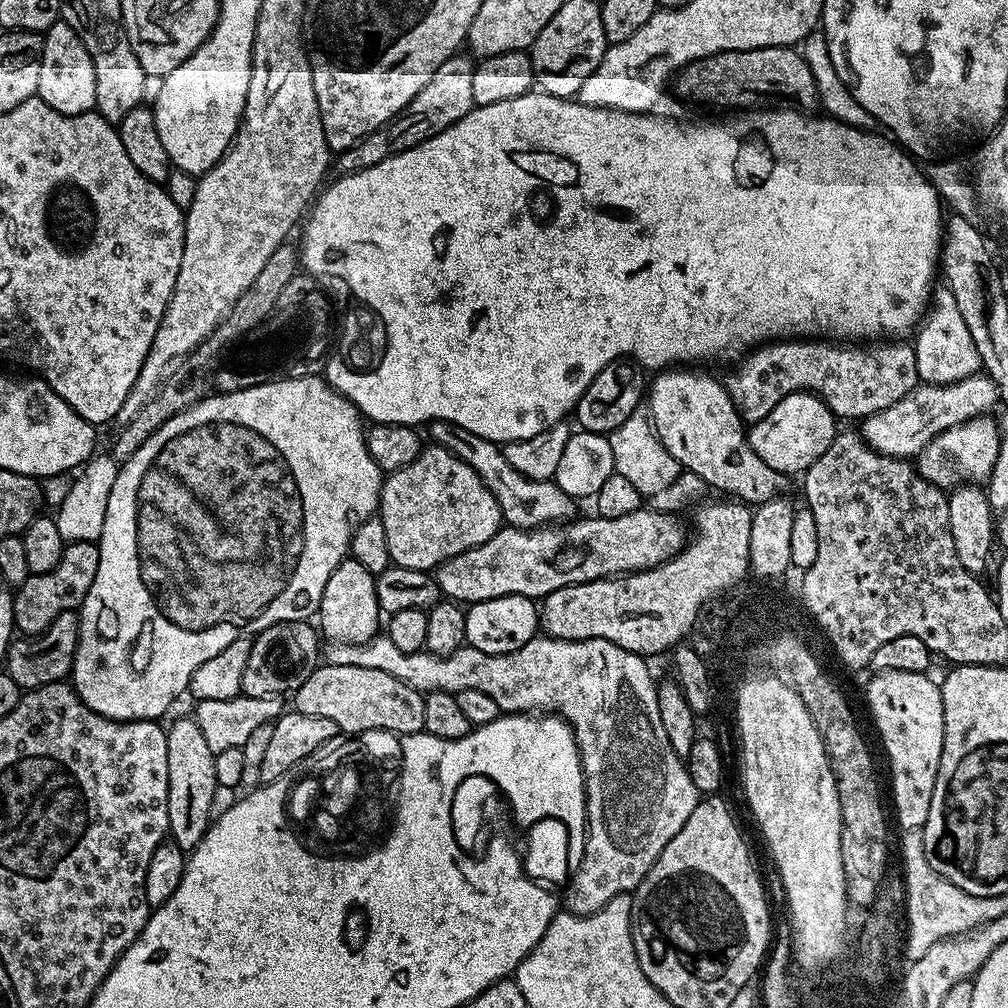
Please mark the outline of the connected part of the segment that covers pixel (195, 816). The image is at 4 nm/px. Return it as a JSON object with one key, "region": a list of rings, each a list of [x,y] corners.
{"region":[[[195,718],[176,720],[166,728],[166,770],[168,771],[168,830],[171,843],[185,853],[197,848],[208,833],[213,819],[212,803],[216,800],[218,785],[214,778],[214,758],[206,737]]]}

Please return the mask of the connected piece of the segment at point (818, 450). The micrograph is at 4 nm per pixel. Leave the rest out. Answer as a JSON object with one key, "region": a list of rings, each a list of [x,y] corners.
{"region":[[[791,392],[770,410],[770,414],[766,414],[766,418],[751,425],[746,435],[754,454],[758,454],[766,466],[785,474],[803,474],[819,456],[826,454],[826,446],[830,446],[837,434],[836,424],[837,417],[833,416],[825,400],[810,392]]]}

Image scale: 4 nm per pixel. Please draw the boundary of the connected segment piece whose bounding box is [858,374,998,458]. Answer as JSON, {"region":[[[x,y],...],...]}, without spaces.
{"region":[[[983,374],[967,376],[953,384],[921,383],[913,392],[906,394],[906,398],[898,398],[894,406],[886,406],[886,410],[863,417],[858,431],[868,447],[884,456],[912,458],[936,435],[991,413],[991,408],[997,407],[997,404],[996,383]]]}

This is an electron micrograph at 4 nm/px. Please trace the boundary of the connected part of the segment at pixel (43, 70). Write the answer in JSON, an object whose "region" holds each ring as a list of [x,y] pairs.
{"region":[[[63,22],[51,24],[43,33],[42,62],[38,74],[38,90],[36,95],[46,106],[58,110],[58,114],[77,116],[93,111],[96,106],[96,79],[94,78],[94,62],[82,46],[76,31]]]}

